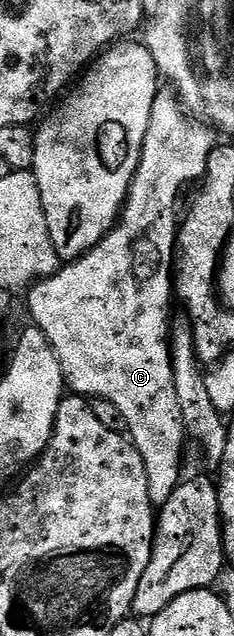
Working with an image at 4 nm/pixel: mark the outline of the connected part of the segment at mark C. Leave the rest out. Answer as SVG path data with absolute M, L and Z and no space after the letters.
M158 90L153 108L151 109L151 121L147 125L147 133L143 141L141 150L141 160L137 166L137 172L133 178L133 183L129 186L129 195L125 198L125 206L122 207L120 216L112 229L105 234L103 241L95 245L88 253L79 259L66 262L60 271L57 271L50 279L43 279L32 284L28 292L29 303L27 301L27 311L31 316L32 322L47 337L47 341L53 346L53 351L61 359L61 368L65 378L65 386L74 395L82 397L92 397L93 399L106 399L123 413L127 421L129 430L128 438L131 440L137 452L143 457L143 465L147 469L147 485L151 493L151 501L154 508L160 509L171 497L177 484L182 482L181 458L185 455L185 443L187 444L187 432L183 413L179 409L179 396L175 393L175 373L171 363L171 349L169 348L169 333L171 330L171 314L169 310L175 304L175 252L177 249L177 233L179 230L179 211L177 215L177 198L181 195L181 186L189 183L192 179L196 181L204 180L207 161L211 157L214 147L218 146L218 132L208 123L200 123L196 119L186 114L178 96L172 90Z

